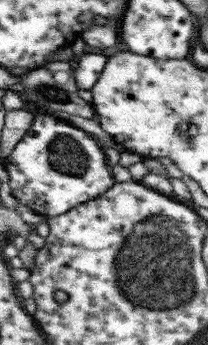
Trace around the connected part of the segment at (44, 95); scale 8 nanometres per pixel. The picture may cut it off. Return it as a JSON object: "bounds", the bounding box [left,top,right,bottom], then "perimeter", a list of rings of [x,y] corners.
{"bounds":[19,61,95,119],"perimeter":[[[51,61],[49,66],[36,68],[19,76],[22,99],[52,111],[65,111],[85,119],[95,119],[92,104],[77,95],[72,61]]]}

